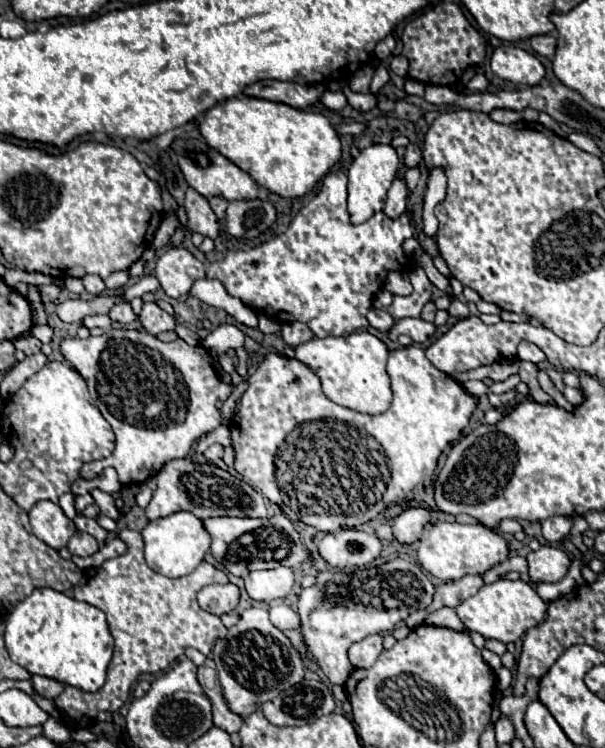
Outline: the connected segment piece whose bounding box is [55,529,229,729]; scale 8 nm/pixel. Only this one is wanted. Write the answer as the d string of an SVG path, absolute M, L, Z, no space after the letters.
M123 529L119 537L129 545L129 553L105 561L97 569L85 571L83 579L73 587L75 599L95 605L107 615L109 631L115 639L115 655L109 663L107 683L97 693L83 693L75 687L65 687L55 699L61 709L61 719L69 727L87 727L101 709L121 709L131 685L141 673L165 671L175 659L185 655L187 647L199 649L209 655L215 641L227 635L227 627L217 615L203 611L197 603L197 593L205 585L229 583L227 573L207 561L185 577L171 579L155 573L143 557L143 537L139 531Z

